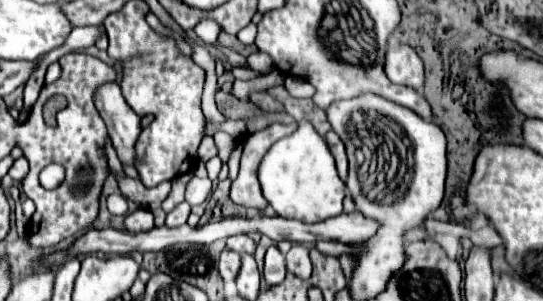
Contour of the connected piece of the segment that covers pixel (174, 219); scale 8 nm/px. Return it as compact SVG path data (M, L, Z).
M182 202L182 204L178 204L178 206L166 216L166 226L170 226L170 228L182 226L182 224L186 224L188 216L190 216L190 204L188 204L188 202Z

